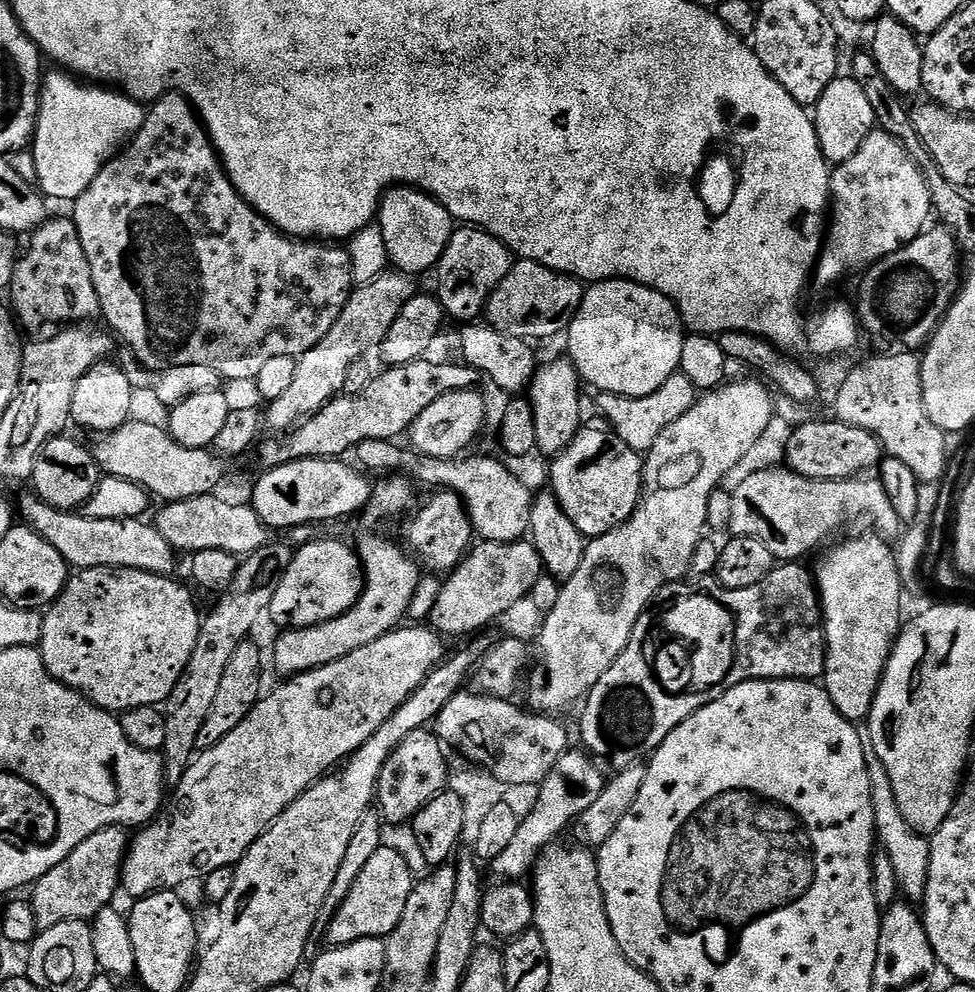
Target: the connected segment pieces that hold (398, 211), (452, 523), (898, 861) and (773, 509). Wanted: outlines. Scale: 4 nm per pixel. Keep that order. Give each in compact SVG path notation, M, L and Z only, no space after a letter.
M392 186L384 193L378 223L382 238L386 238L391 267L413 278L419 277L419 272L431 273L435 269L454 231L452 215L433 196L407 186Z
M436 490L432 493L433 496L425 504L423 501L411 517L413 520L408 524L407 547L425 565L428 563L434 571L447 574L453 568L457 568L460 561L468 555L474 544L474 531L471 518L459 493L449 490Z
M871 750L866 751L866 766L870 774L870 794L876 819L876 835L883 849L889 852L897 875L899 891L909 901L923 901L928 871L930 870L930 850L932 845L927 835L914 831L902 818L902 810L898 810L898 802L894 802L894 786L890 786L890 774L886 774L886 766L882 766L882 758Z
M787 466L752 472L732 492L734 507L727 531L732 536L758 538L758 542L766 542L780 562L803 561L803 556L814 551L827 536L834 535L843 524L852 524L863 516L876 523L877 533L891 538L896 531L901 531L901 518L881 481L864 479L868 478L806 478Z

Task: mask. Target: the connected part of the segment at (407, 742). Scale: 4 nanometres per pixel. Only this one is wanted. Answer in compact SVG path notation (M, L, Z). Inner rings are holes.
M427 727L414 730L414 734L410 734L404 741L397 746L396 753L391 758L390 767L384 768L380 775L380 783L378 785L378 806L380 804L382 816L389 825L400 826L403 820L411 821L415 813L421 808L427 806L431 800L445 791L449 787L450 769L448 770L448 760L444 757L446 751L445 745L442 743L435 731L429 730ZM392 771L396 771L396 793L392 796Z

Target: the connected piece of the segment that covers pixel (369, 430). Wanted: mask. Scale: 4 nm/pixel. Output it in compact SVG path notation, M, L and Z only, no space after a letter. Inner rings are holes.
M432 358L415 360L397 368L385 367L383 371L381 376L380 373L373 375L370 384L358 395L341 394L328 403L326 407L315 412L313 416L307 417L303 422L297 424L295 428L272 438L276 440L268 440L264 445L261 443L259 448L261 447L260 460L264 463L263 467L265 469L277 468L286 462L309 460L310 458L340 458L345 455L343 452L351 453L367 439L395 441L400 438L398 436L402 435L403 432L405 435L411 429L418 414L422 414L422 410L426 410L426 406L430 406L430 402L438 402L438 398L442 398L442 394L450 394L463 388L475 389L476 383L482 380L479 372L463 363L435 364Z

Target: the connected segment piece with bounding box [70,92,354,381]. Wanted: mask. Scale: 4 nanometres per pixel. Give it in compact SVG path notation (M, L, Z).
M168 92L147 109L144 125L139 132L119 155L104 165L98 178L90 182L88 189L74 202L73 208L76 209L70 212L70 216L76 221L82 250L86 250L86 262L90 262L90 274L94 278L94 290L98 290L102 320L109 324L107 327L117 337L120 335L124 339L136 363L152 374L180 366L210 366L225 381L255 379L258 370L262 370L263 364L270 362L270 358L299 358L322 342L330 326L338 322L338 314L342 314L354 288L350 258L343 247L325 246L320 242L297 242L276 231L238 195L195 108L179 92Z

